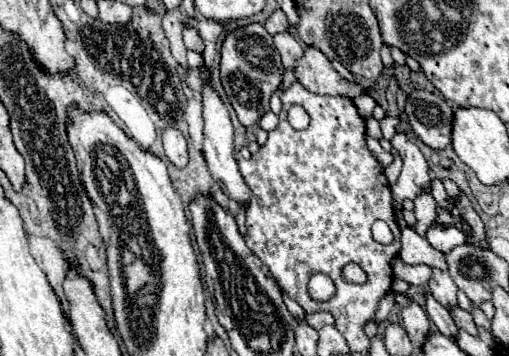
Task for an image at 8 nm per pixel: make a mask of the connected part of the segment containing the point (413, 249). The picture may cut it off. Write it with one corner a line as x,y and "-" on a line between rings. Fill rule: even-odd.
404,228
404,230
402,230
400,258
402,258
406,264
428,264
428,266
432,266
432,268
446,270
444,254
438,252
436,248
432,248
430,242
428,242
426,238
418,236
412,228

